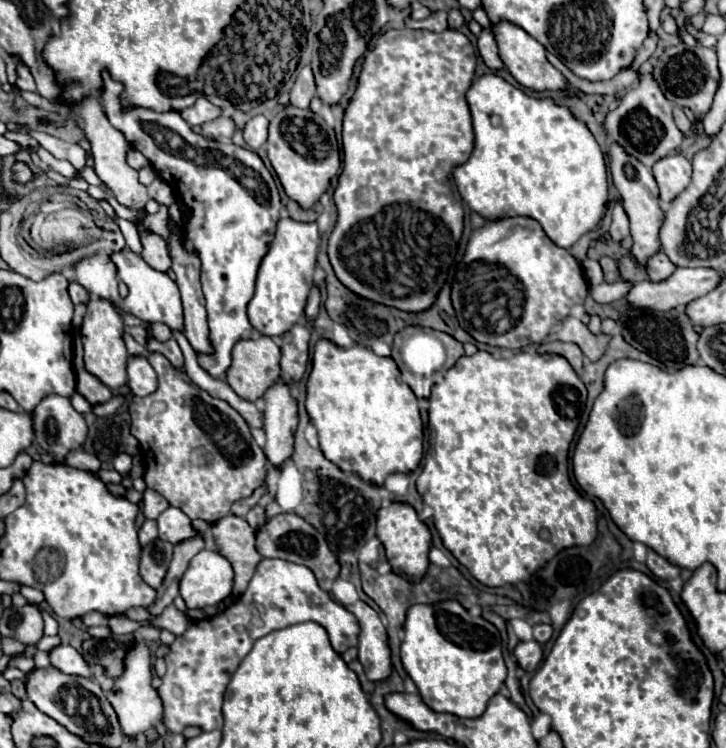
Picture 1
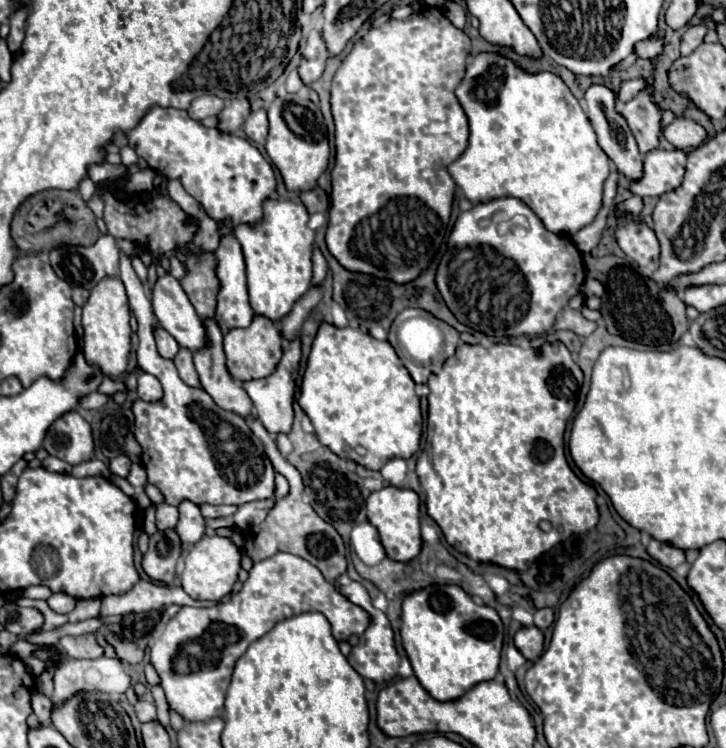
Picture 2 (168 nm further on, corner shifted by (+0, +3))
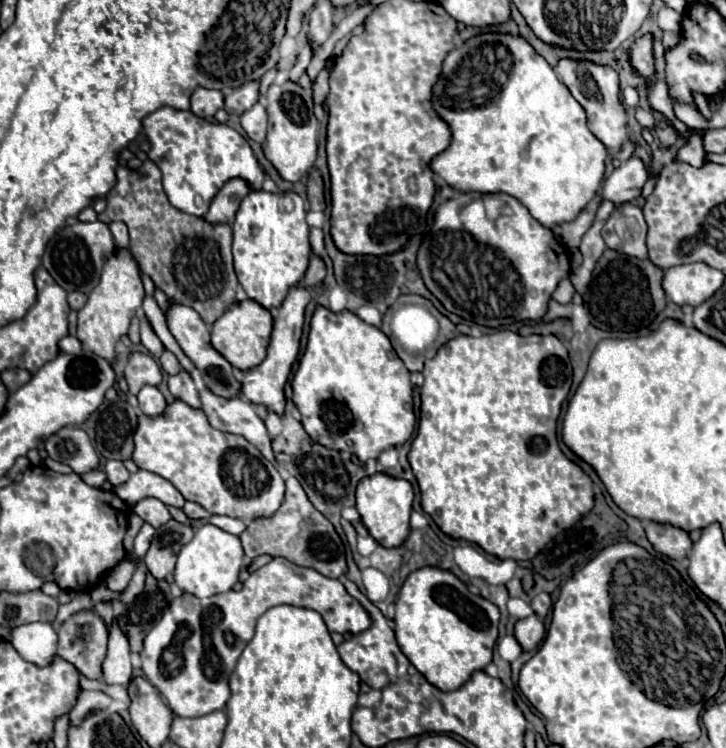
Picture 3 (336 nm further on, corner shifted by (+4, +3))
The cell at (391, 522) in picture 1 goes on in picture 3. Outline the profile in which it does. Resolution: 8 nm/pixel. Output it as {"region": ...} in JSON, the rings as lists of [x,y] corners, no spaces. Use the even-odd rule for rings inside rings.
{"region":[[[384,472],[364,476],[356,486],[356,510],[360,512],[362,524],[368,528],[372,538],[386,548],[396,548],[404,544],[404,540],[408,538],[412,498],[414,498],[414,490],[408,480],[394,478]]]}

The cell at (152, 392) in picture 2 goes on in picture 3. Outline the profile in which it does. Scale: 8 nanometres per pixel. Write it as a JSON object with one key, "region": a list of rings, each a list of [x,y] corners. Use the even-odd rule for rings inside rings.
{"region":[[[144,386],[138,394],[138,402],[140,402],[140,410],[150,418],[156,418],[166,410],[166,398],[154,386]]]}

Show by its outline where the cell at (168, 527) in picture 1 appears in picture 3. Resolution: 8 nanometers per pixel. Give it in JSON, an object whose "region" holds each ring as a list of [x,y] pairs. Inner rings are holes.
{"region":[[[144,498],[140,502],[134,504],[134,512],[148,524],[152,524],[154,528],[160,528],[164,522],[170,520],[170,512],[168,506],[156,498]]]}

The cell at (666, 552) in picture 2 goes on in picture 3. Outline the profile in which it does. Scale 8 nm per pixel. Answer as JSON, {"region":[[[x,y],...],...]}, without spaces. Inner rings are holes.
{"region":[[[644,522],[644,530],[652,546],[670,558],[682,560],[688,556],[692,548],[690,534],[682,528],[676,528],[672,524],[660,524],[660,522]]]}

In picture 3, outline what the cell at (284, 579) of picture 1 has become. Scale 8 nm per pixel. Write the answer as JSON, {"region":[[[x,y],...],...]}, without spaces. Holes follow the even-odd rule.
{"region":[[[274,558],[270,564],[254,570],[240,592],[224,592],[210,598],[178,596],[144,640],[140,656],[146,680],[166,698],[176,716],[190,718],[222,710],[230,698],[230,674],[254,636],[256,620],[278,604],[320,612],[330,632],[358,634],[372,624],[368,612],[348,596],[342,582],[326,578],[312,568],[300,568],[286,558]]]}

